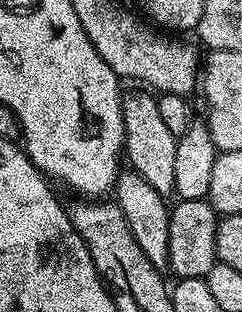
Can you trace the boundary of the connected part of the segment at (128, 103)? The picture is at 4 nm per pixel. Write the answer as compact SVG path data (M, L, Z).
M133 91L124 96L121 101L123 109L123 127L125 129L124 158L132 170L139 173L155 189L155 193L169 197L174 194L175 181L175 153L178 136L167 129L163 117L159 114L157 95L145 91Z

